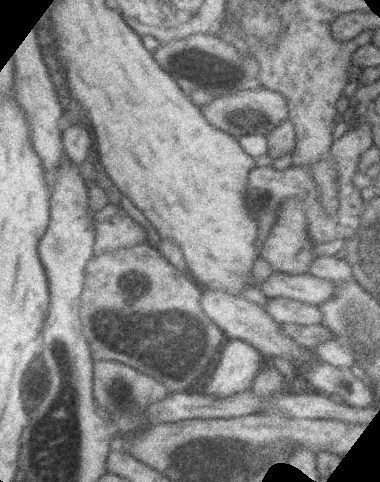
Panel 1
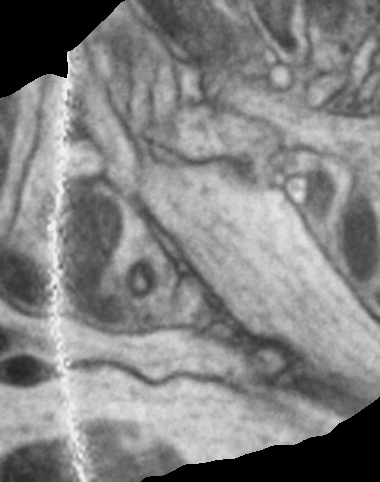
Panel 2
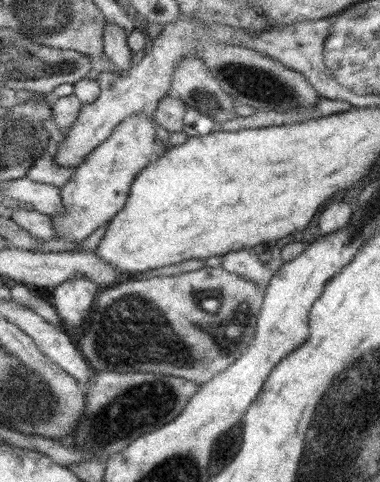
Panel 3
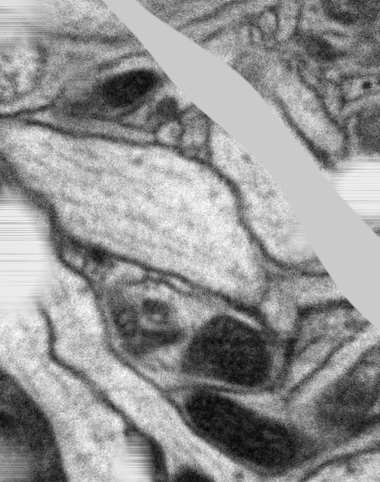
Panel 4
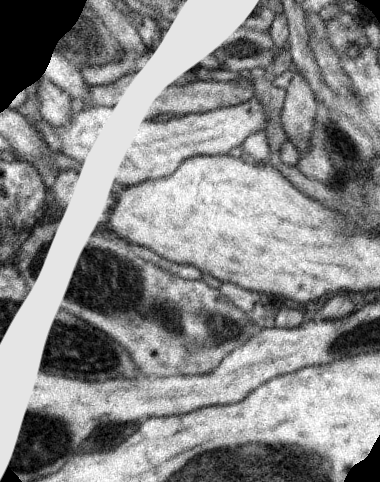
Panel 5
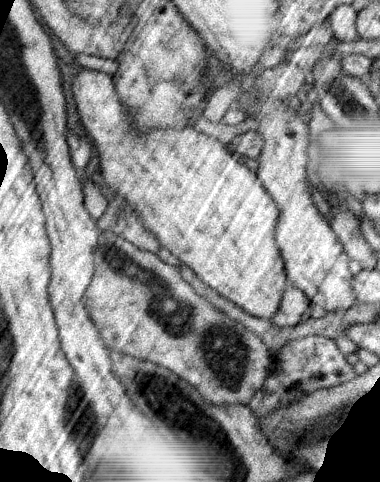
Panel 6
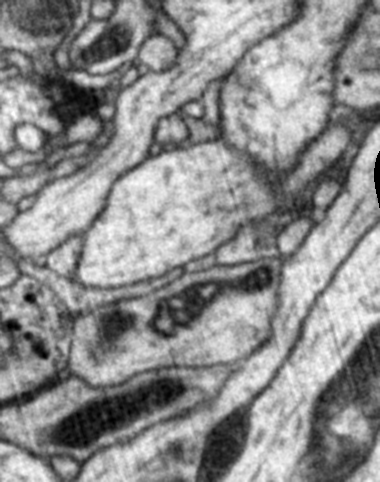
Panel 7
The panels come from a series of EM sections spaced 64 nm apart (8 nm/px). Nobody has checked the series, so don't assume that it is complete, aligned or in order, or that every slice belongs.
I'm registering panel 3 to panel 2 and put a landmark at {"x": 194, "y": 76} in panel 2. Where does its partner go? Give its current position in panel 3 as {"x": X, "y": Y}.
{"x": 49, "y": 167}

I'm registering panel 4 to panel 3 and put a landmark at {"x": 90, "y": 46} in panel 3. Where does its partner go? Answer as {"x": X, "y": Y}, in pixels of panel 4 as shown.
{"x": 308, "y": 29}

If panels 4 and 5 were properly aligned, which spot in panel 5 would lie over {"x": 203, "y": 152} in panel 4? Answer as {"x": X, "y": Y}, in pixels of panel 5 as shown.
{"x": 239, "y": 149}

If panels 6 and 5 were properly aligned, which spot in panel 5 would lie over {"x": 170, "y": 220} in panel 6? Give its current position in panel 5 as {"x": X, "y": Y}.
{"x": 232, "y": 256}

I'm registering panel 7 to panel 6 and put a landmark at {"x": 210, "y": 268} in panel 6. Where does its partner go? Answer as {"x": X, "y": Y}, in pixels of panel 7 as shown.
{"x": 160, "y": 258}

